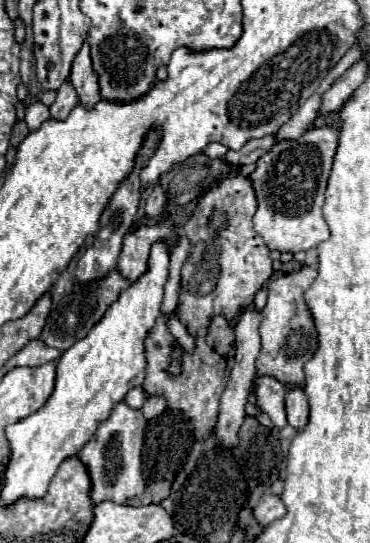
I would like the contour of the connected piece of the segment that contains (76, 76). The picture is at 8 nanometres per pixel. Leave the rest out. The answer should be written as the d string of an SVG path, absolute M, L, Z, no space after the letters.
M83 44L81 52L77 54L73 68L71 68L71 84L77 90L79 106L91 110L99 102L99 88L97 88L97 74L93 72L91 58L89 58L89 46Z

